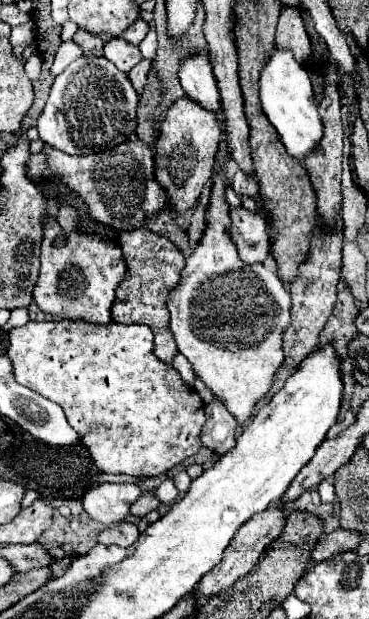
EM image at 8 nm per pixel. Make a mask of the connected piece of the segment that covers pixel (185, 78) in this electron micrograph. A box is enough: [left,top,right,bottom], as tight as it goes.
[179,55,225,129]

